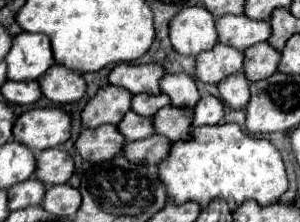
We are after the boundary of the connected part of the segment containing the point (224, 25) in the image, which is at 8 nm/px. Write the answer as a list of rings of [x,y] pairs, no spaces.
[[[222,16],[216,20],[218,40],[226,46],[246,50],[256,42],[264,42],[270,36],[270,24],[262,20],[250,20],[242,16]]]

